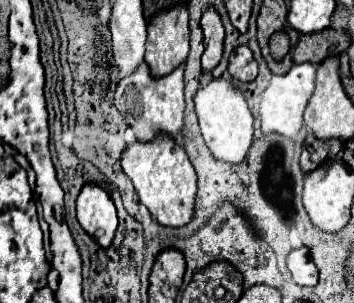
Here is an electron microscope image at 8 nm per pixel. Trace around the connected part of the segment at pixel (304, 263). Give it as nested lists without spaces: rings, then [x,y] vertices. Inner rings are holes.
[[[306,246],[296,248],[288,254],[288,270],[296,284],[300,286],[316,286],[318,284],[318,268],[310,260],[310,252]]]

